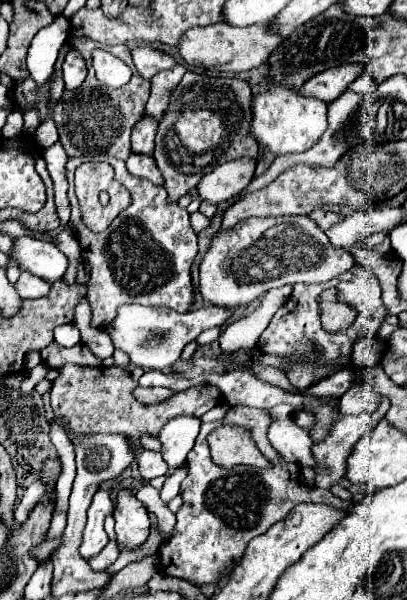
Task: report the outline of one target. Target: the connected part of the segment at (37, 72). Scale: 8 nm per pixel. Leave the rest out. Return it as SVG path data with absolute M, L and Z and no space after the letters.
M55 16L53 24L41 28L41 32L33 38L27 54L27 70L39 87L49 80L57 54L67 36L69 36L69 20L65 16Z

